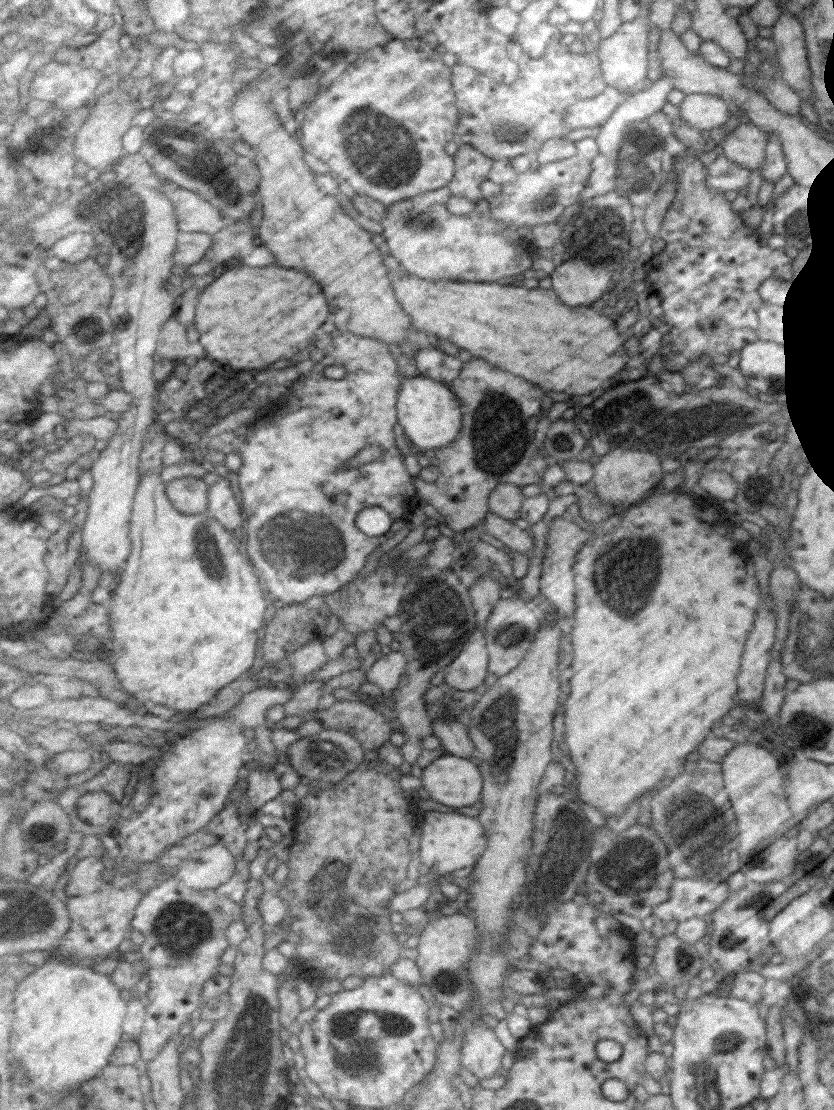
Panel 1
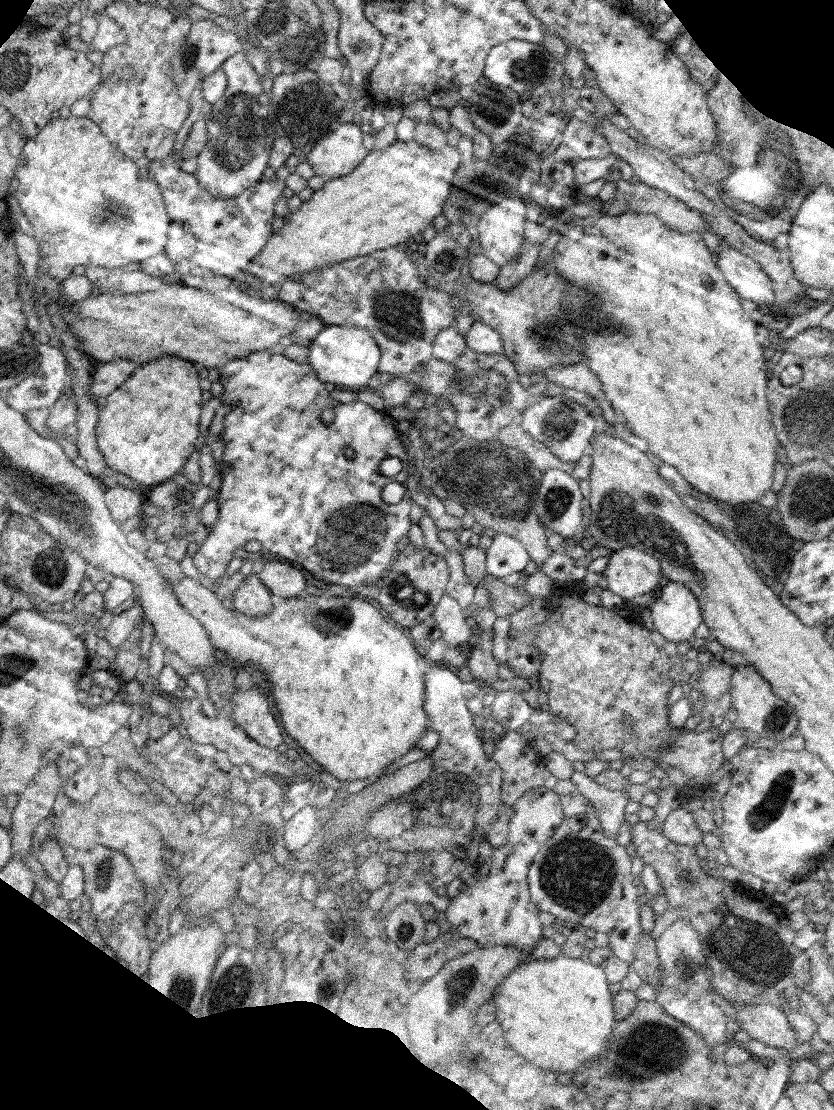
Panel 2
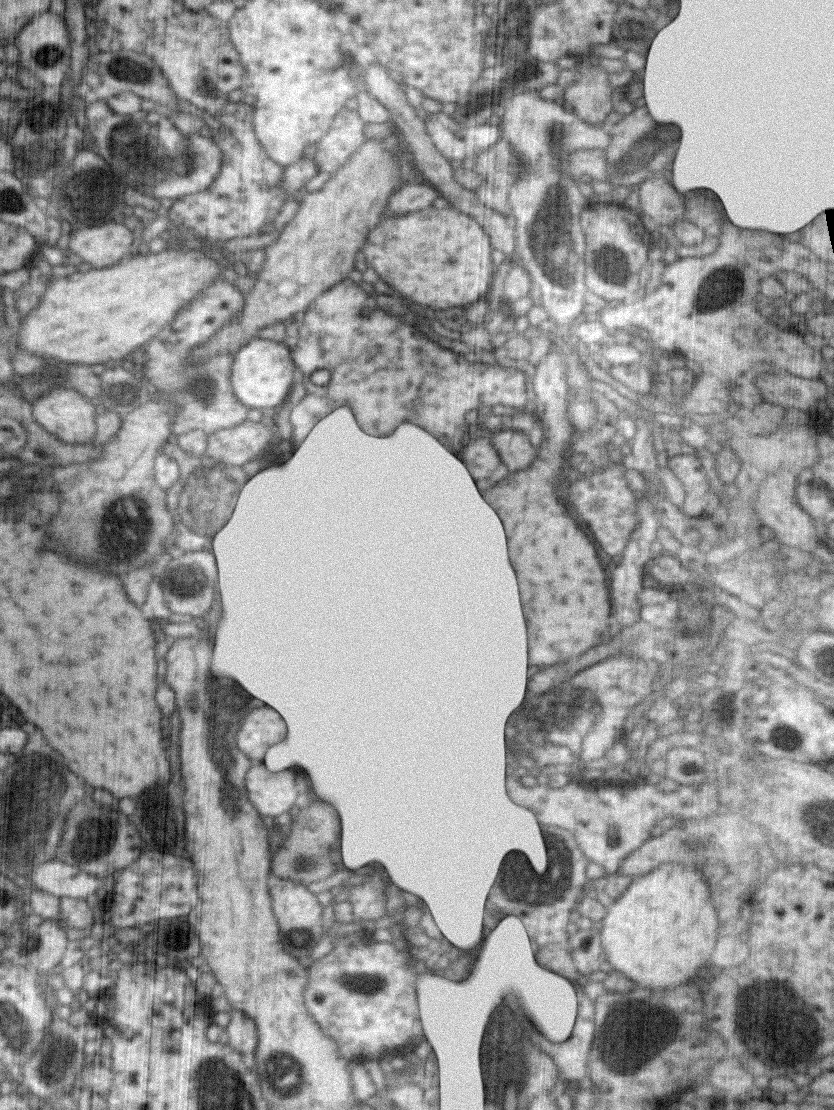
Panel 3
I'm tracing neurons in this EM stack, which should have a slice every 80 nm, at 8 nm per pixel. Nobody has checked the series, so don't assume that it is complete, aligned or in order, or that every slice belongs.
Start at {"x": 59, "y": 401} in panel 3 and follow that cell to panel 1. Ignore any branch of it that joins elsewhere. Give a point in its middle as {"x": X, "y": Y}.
{"x": 623, "y": 477}

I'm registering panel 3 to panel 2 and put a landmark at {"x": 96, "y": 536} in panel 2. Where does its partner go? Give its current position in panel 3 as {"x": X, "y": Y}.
{"x": 558, "y": 281}

